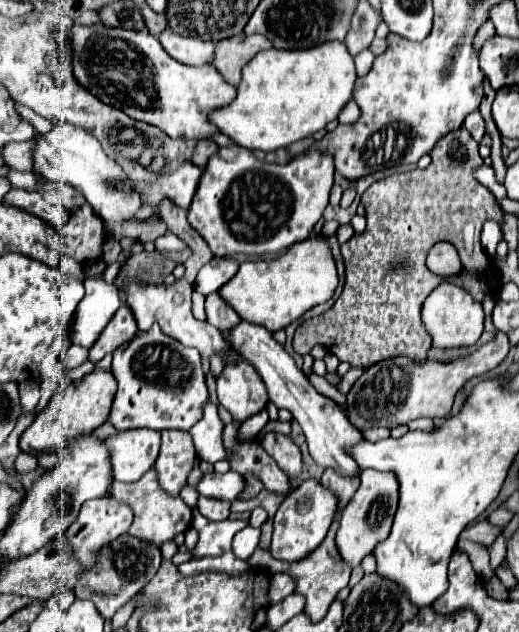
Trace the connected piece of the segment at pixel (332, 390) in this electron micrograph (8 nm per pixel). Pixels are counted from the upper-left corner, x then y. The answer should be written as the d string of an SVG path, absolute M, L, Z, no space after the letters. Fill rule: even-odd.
M309 372L307 374L307 380L315 386L315 390L319 392L319 394L323 394L323 396L329 396L329 398L333 398L335 402L339 402L339 406L343 408L343 402L345 402L345 396L335 388L335 386L331 386L323 376L319 376L319 374L315 374L315 372Z

